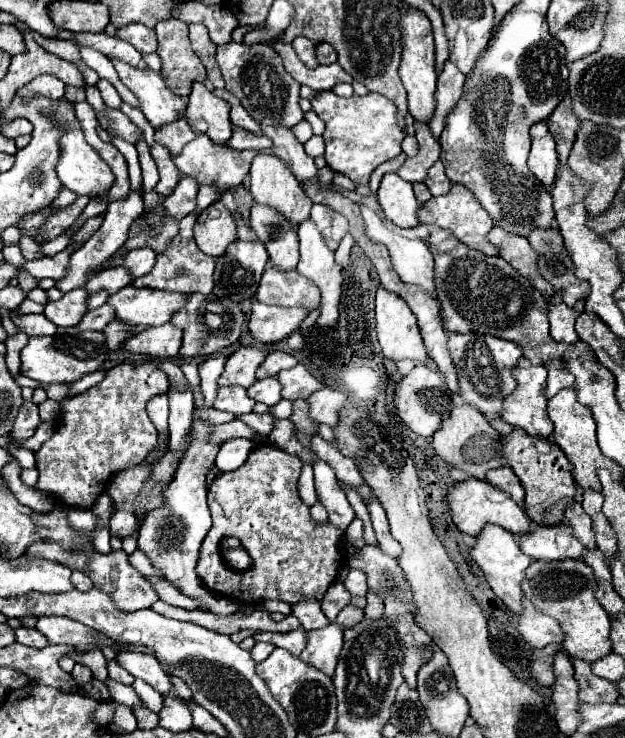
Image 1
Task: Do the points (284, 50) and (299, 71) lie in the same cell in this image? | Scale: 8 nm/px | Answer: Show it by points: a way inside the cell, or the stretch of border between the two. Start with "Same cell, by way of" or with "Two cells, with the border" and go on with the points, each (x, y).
Same cell, by way of (293, 61)

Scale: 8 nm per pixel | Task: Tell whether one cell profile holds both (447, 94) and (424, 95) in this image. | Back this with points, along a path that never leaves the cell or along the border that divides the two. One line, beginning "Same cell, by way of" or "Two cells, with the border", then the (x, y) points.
Two cells, with the border (428, 126), (432, 122), (434, 111), (436, 110), (435, 94), (437, 91), (438, 75)

